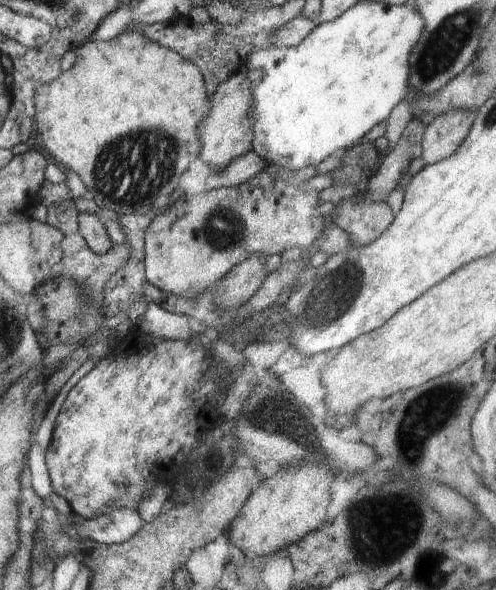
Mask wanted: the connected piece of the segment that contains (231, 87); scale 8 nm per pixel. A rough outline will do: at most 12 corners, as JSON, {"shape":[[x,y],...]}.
{"shape":[[249,67],[222,82],[197,128],[200,156],[224,169],[252,149]]}

